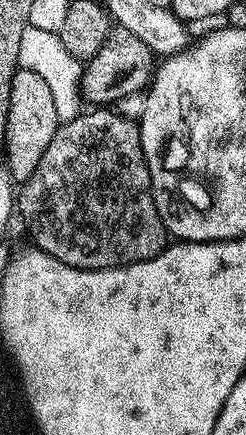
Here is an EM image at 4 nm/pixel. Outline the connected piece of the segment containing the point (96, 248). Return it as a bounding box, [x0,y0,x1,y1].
[17,108,169,268]

